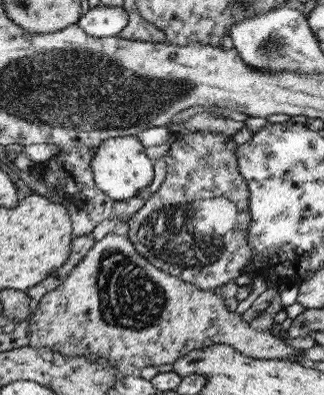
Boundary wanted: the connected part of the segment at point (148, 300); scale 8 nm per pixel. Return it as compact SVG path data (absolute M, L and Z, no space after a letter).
M107 233L91 245L59 286L46 292L35 303L31 322L27 325L28 345L46 346L63 356L88 356L90 360L102 358L123 376L138 375L145 366L172 364L189 351L217 343L229 345L239 354L251 358L296 360L296 352L300 349L285 344L274 332L254 330L240 314L229 311L223 301L216 290L198 289L153 266L132 247L128 237Z

